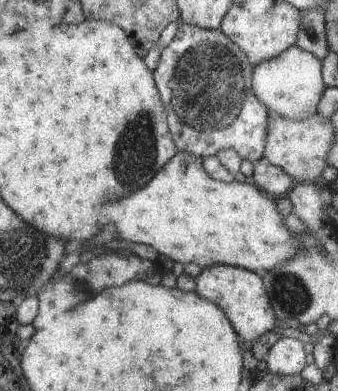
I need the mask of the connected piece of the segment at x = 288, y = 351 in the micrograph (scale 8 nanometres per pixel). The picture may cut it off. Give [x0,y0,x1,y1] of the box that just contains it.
[264,337,304,375]

